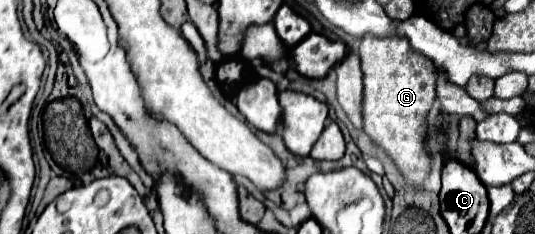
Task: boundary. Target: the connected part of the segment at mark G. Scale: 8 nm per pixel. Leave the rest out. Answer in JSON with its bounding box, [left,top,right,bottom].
[359,34,435,186]

